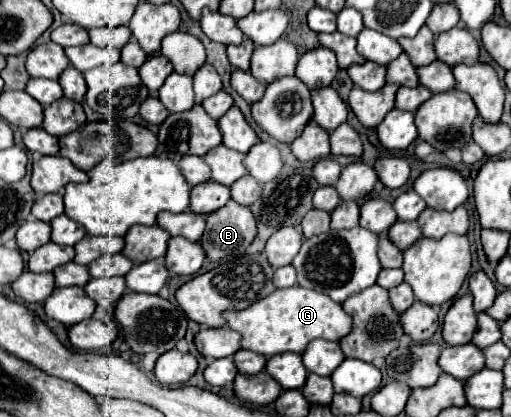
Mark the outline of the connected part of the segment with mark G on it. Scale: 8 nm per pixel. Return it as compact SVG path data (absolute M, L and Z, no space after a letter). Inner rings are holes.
M300 286L274 290L270 296L254 302L246 310L224 312L224 318L232 330L242 334L242 348L264 354L268 358L282 352L302 354L308 342L316 338L340 340L352 328L352 318L342 310L342 304L334 302L326 294Z

